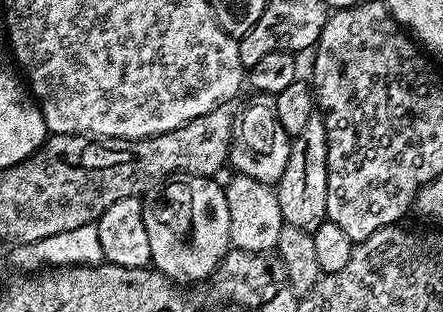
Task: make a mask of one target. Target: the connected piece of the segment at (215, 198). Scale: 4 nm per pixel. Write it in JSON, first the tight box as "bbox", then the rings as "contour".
{"bbox":[144,175,231,285],"contour":[[[188,175],[172,182],[167,191],[167,200],[164,203],[155,203],[144,206],[145,229],[149,233],[149,249],[151,250],[151,263],[154,270],[160,271],[172,281],[188,285],[194,279],[210,280],[215,266],[223,260],[231,247],[231,234],[229,233],[229,205],[227,193],[222,186],[215,184],[216,180],[202,175]]]}

